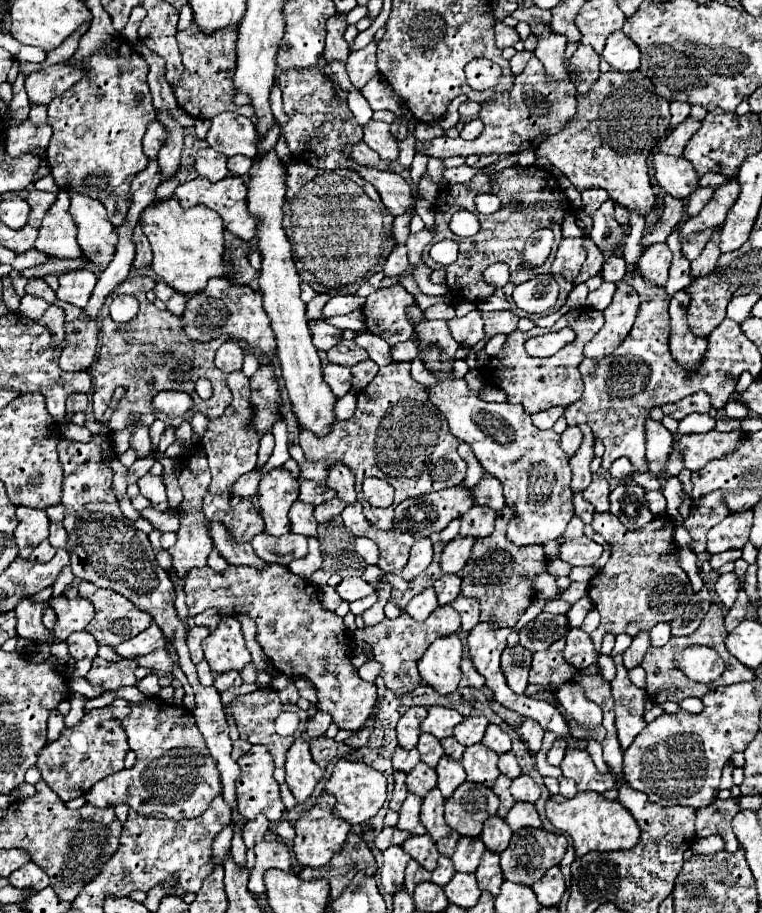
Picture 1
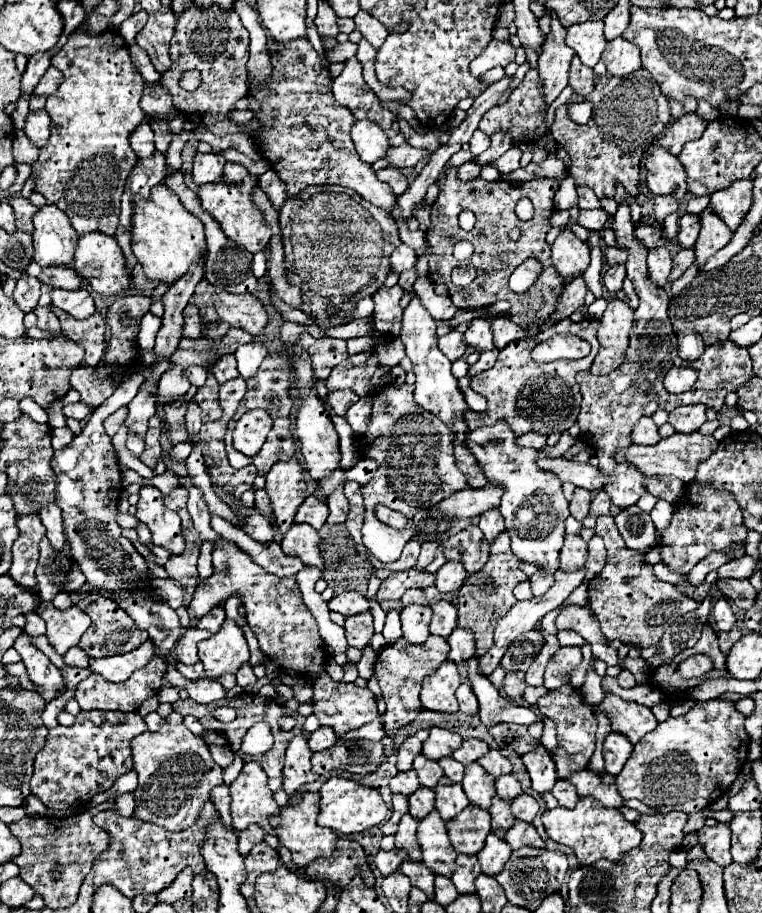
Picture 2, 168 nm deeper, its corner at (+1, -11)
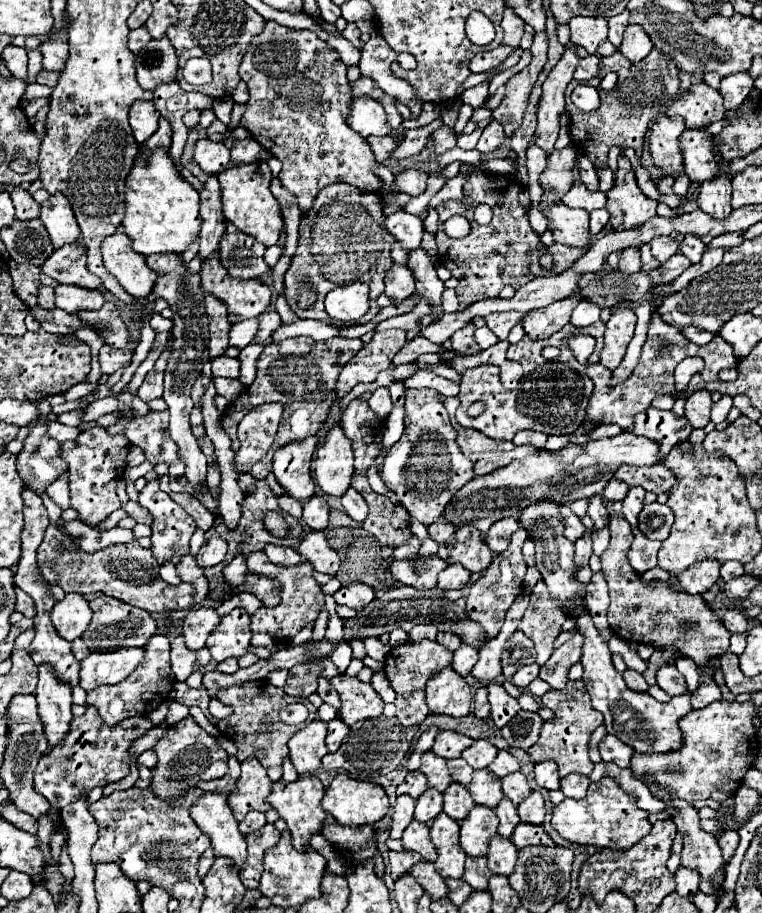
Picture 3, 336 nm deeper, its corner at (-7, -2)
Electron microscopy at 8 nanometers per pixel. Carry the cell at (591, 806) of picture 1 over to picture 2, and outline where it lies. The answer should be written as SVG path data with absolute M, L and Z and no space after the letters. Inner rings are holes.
M592 796L580 798L572 810L562 806L556 806L554 810L546 810L542 814L542 824L546 828L546 836L558 844L570 846L582 866L590 866L600 858L618 860L624 852L636 848L642 842L642 832L634 824L626 822L618 810L604 808Z

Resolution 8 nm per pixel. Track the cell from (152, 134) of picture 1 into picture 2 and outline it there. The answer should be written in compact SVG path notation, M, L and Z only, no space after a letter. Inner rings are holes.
M146 122L140 124L140 128L136 128L136 132L132 132L130 144L138 158L150 158L154 154L154 150L156 150L154 148L154 132L148 128Z

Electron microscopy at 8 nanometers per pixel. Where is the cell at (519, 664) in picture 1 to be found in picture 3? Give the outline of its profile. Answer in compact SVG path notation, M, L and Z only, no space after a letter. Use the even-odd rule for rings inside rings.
M532 663L532 665L522 667L522 669L512 677L512 683L514 683L518 689L524 689L524 687L528 687L528 683L534 681L536 677L538 677L538 667L536 667L536 663Z

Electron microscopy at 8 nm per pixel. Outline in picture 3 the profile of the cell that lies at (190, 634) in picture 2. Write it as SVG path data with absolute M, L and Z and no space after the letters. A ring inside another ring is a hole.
M196 607L192 609L184 623L182 623L182 637L186 641L186 647L192 651L198 651L204 647L208 635L218 627L220 617L216 615L216 611L210 607Z

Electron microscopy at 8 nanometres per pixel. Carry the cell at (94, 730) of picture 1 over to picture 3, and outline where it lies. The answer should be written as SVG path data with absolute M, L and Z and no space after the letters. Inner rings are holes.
M88 705L82 717L74 717L70 723L68 735L56 745L48 755L40 757L38 767L34 771L34 789L48 799L54 809L62 809L94 787L104 787L108 783L120 781L130 773L130 765L134 755L130 753L132 743L152 729L152 721L146 715L128 717L116 725L104 723L100 713Z

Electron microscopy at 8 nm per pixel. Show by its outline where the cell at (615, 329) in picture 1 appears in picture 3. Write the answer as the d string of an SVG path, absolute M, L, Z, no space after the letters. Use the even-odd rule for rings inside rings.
M616 307L610 321L606 323L606 335L604 335L604 349L600 353L600 363L608 367L610 371L620 365L620 359L624 357L624 351L634 335L636 327L636 315L630 307Z

